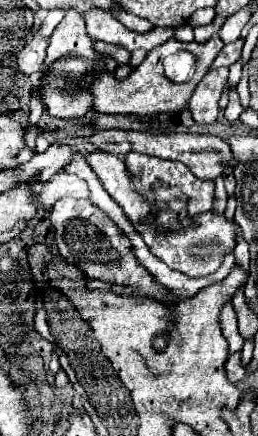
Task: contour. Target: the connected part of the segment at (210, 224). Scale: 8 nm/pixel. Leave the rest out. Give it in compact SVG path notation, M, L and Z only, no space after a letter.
M213 212L199 214L197 216L197 228L191 228L185 234L179 232L177 236L153 236L153 232L141 232L141 236L143 236L145 244L149 246L149 250L159 260L163 260L169 268L187 274L189 278L197 278L197 276L205 276L205 274L215 272L221 266L223 256L227 252L231 252L235 246L233 224L229 224L225 220L225 216L219 216Z

